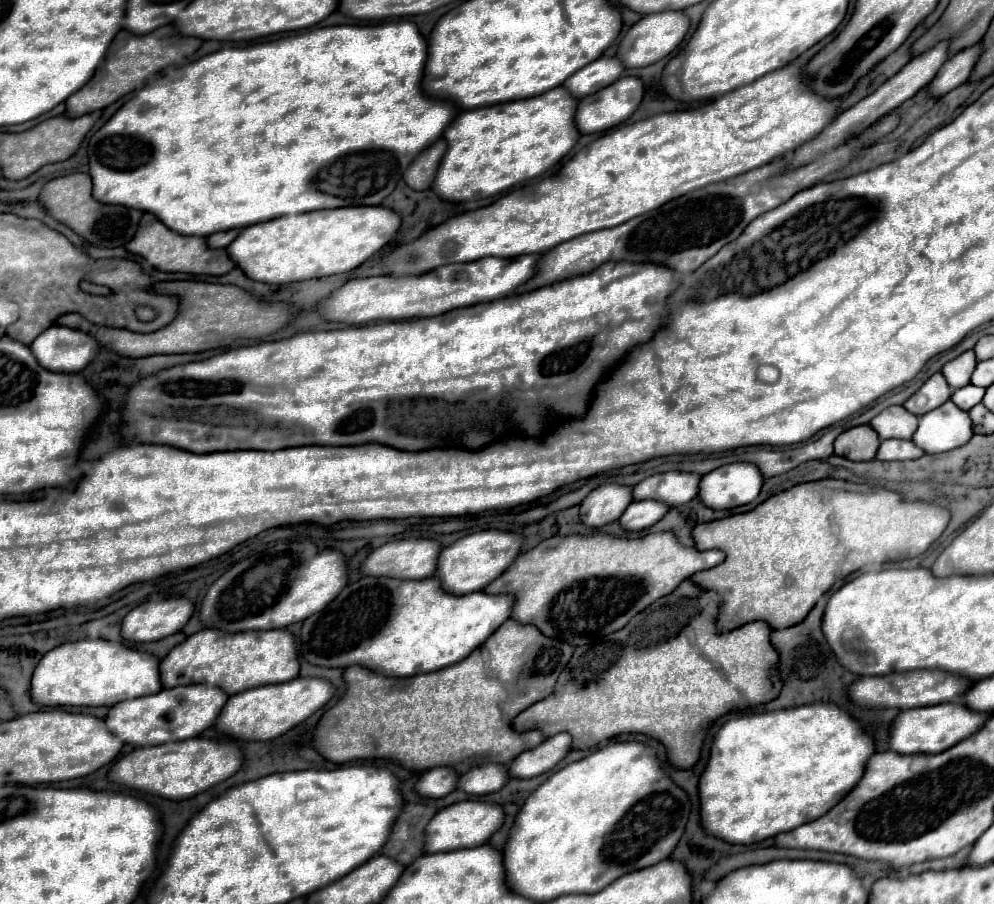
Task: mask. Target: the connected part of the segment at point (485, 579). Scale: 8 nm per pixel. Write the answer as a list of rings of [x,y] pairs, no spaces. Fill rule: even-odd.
[[[482,530],[468,534],[454,544],[446,546],[444,552],[438,556],[434,578],[438,578],[440,588],[448,594],[470,594],[478,592],[484,586],[488,586],[496,576],[500,576],[518,556],[522,546],[522,536],[514,532],[502,532],[502,530]]]

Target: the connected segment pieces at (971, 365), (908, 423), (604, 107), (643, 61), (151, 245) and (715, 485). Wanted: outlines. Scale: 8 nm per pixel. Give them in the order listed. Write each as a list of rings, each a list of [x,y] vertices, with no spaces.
[[[966,350],[966,352],[960,354],[958,358],[946,362],[944,368],[942,368],[942,374],[946,376],[948,384],[950,384],[954,390],[956,390],[956,388],[962,388],[962,386],[966,386],[966,384],[970,382],[970,376],[972,376],[972,372],[974,372],[974,368],[976,368],[976,362],[978,362],[978,360],[976,360],[974,350]]]
[[[888,406],[870,420],[870,426],[878,432],[882,440],[888,438],[910,440],[910,436],[884,436],[884,434],[914,434],[918,428],[918,418],[908,410],[904,410],[902,406]]]
[[[628,76],[600,92],[594,92],[592,96],[580,98],[580,112],[576,112],[580,132],[592,134],[622,124],[638,108],[642,94],[642,80]]]
[[[658,12],[658,14],[644,16],[626,32],[626,36],[622,38],[622,42],[618,46],[616,58],[624,64],[624,68],[650,66],[650,64],[666,58],[680,46],[684,34],[688,32],[688,26],[690,26],[690,22],[682,12]]]
[[[144,214],[136,236],[124,244],[130,254],[138,254],[148,264],[160,272],[186,272],[186,274],[204,274],[204,276],[222,276],[234,268],[234,262],[224,250],[210,250],[202,236],[182,236],[166,228],[156,216]]]
[[[736,462],[704,474],[698,498],[712,510],[732,510],[754,502],[762,482],[764,478],[754,464]]]

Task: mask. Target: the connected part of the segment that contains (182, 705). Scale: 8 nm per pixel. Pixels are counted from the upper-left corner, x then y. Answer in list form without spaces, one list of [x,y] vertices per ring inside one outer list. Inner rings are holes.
[[[190,684],[190,686],[170,688],[170,690],[164,688],[158,694],[124,700],[124,702],[112,706],[108,710],[104,722],[126,744],[156,746],[156,744],[164,744],[164,742],[176,742],[176,740],[188,740],[188,738],[200,736],[204,730],[214,726],[216,716],[220,714],[226,700],[228,700],[228,696],[224,690],[206,686],[206,684]]]

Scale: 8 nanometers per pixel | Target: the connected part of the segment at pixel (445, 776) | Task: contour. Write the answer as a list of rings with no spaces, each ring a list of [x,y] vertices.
[[[432,768],[422,774],[422,778],[416,784],[416,792],[424,798],[444,798],[456,788],[458,774],[452,768]]]

